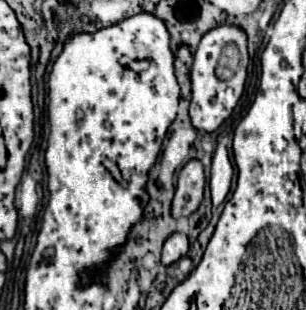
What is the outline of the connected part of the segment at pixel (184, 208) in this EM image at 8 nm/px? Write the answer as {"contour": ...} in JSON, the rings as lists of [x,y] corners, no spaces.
{"contour":[[[191,159],[179,173],[177,191],[171,203],[171,213],[175,219],[191,215],[203,201],[205,191],[205,171],[199,159]]]}

